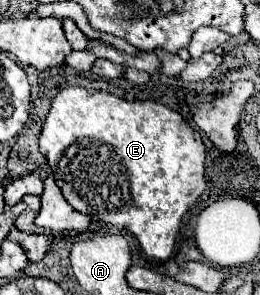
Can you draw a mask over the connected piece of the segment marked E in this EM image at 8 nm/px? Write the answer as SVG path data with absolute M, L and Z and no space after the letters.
M65 88L53 98L39 136L39 150L47 158L65 200L75 210L129 230L139 240L143 252L157 260L171 256L183 214L205 190L205 144L201 134L179 112L161 102L127 102L101 90Z

